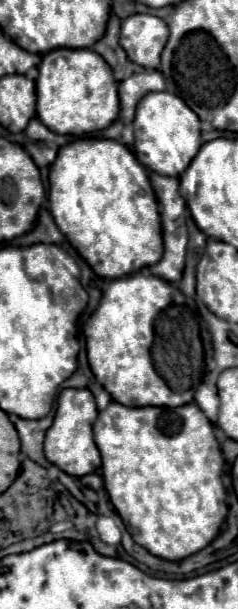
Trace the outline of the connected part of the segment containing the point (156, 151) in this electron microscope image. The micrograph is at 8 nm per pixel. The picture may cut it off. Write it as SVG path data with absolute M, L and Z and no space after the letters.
M149 92L139 100L133 120L135 142L133 150L137 160L163 176L181 176L201 146L199 116L171 92Z

